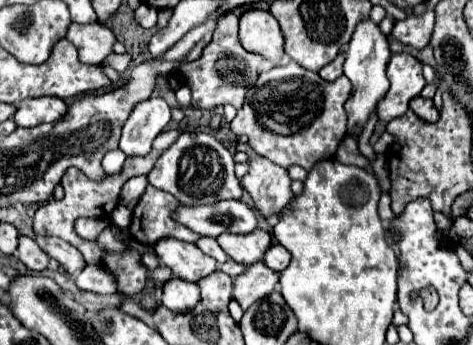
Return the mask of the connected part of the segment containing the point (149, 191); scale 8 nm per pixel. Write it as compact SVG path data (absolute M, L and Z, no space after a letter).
M149 185L133 209L129 235L147 247L153 247L161 237L185 237L185 241L197 243L201 235L173 221L173 211L177 207L179 201L173 195Z

